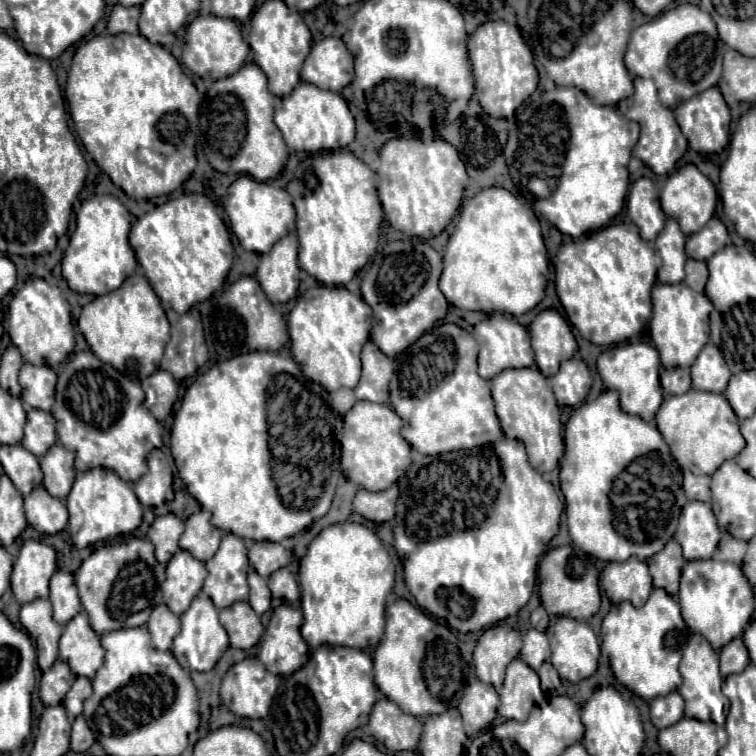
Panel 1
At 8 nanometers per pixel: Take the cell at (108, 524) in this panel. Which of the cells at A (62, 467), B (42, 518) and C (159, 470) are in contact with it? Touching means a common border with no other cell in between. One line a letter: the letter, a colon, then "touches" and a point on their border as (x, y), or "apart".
A: touches (72, 485)
B: touches (67, 514)
C: touches (137, 497)

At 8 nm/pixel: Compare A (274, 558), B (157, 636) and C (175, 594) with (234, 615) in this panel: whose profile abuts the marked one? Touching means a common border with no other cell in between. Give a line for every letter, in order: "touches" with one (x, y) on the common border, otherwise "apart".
A: apart
B: apart
C: apart

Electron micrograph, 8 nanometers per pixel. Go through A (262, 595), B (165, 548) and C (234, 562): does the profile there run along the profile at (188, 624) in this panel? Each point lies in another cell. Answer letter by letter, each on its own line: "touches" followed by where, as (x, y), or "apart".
A: apart
B: apart
C: touches (210, 600)

